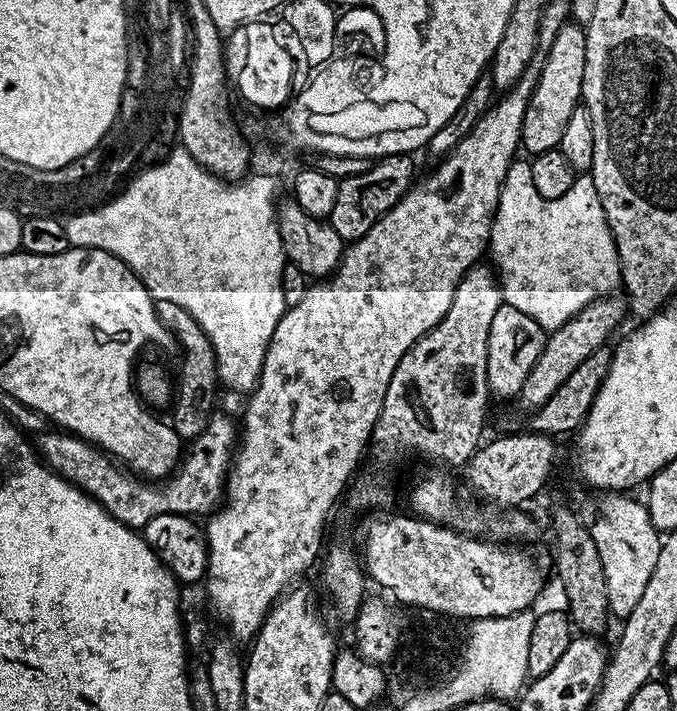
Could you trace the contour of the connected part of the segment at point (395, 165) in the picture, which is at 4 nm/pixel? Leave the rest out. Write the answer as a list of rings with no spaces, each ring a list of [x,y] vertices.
[[[408,154],[379,157],[366,173],[354,174],[340,180],[338,198],[334,198],[334,210],[327,216],[327,223],[338,230],[345,242],[356,241],[384,214],[407,194],[414,182],[412,176],[412,159]]]

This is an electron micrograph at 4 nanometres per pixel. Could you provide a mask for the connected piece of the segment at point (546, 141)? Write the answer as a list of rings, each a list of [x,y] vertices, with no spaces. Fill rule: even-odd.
[[[575,22],[564,24],[543,56],[544,64],[539,65],[540,77],[526,106],[526,118],[522,118],[520,131],[523,151],[528,151],[532,156],[559,148],[566,122],[570,122],[570,114],[574,114],[581,103],[582,78],[586,70],[585,29]]]

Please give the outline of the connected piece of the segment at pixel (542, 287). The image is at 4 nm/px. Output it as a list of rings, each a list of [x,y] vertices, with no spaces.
[[[517,158],[512,161],[510,170],[506,170],[496,215],[492,217],[490,256],[492,252],[491,263],[498,273],[503,303],[514,306],[514,310],[522,310],[522,314],[530,314],[538,326],[551,330],[563,326],[591,300],[611,293],[615,289],[612,287],[621,283],[620,259],[591,175],[577,175],[574,186],[570,186],[562,198],[547,200],[534,190],[528,165],[527,159]]]

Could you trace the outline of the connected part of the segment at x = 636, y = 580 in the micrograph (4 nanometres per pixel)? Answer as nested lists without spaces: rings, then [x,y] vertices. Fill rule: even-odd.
[[[600,494],[589,510],[588,529],[598,546],[598,558],[602,558],[602,570],[608,583],[608,606],[613,617],[623,618],[638,606],[646,582],[658,562],[661,533],[650,522],[648,509],[643,503],[631,500],[628,494]]]

